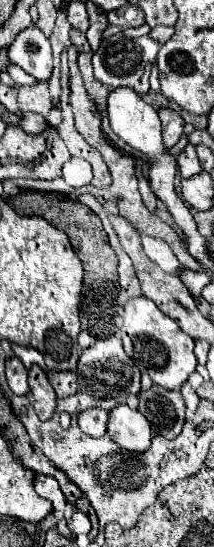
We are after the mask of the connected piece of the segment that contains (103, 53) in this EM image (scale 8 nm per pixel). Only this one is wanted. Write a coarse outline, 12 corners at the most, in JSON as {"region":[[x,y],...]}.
{"region":[[121,33],[93,53],[95,77],[111,89],[149,91],[159,43]]}

